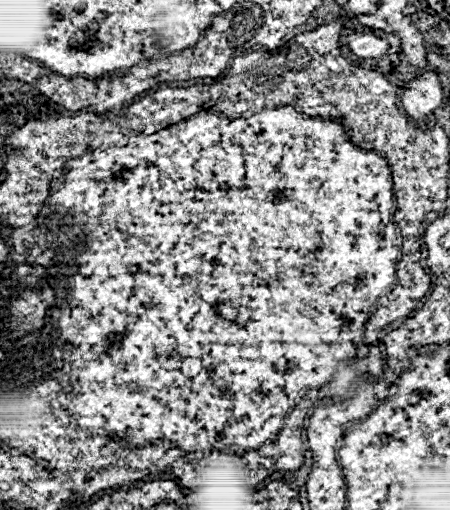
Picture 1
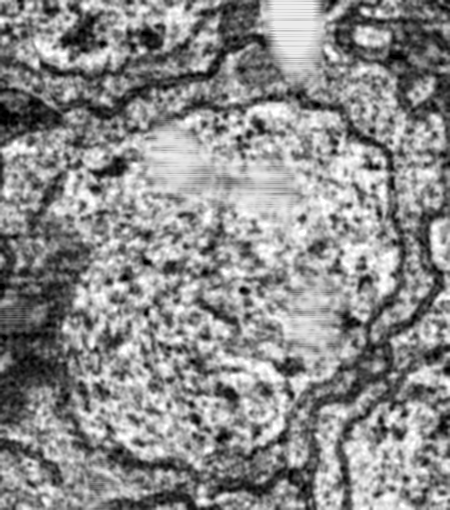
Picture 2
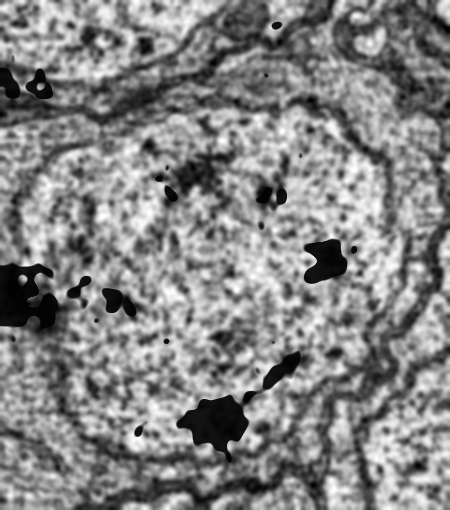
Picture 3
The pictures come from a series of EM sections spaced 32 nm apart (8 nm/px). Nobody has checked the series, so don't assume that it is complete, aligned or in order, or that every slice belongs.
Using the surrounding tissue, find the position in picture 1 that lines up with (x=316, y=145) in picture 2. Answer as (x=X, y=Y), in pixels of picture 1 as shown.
(x=317, y=154)

